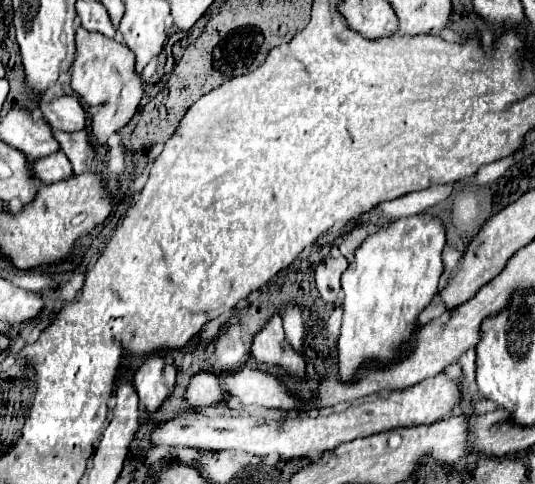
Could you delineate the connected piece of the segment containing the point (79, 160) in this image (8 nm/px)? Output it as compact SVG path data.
M56 131L54 135L60 143L60 149L66 153L66 157L70 159L74 173L84 173L92 169L92 163L96 159L96 151L88 139L86 131L76 131L76 133L62 133Z

